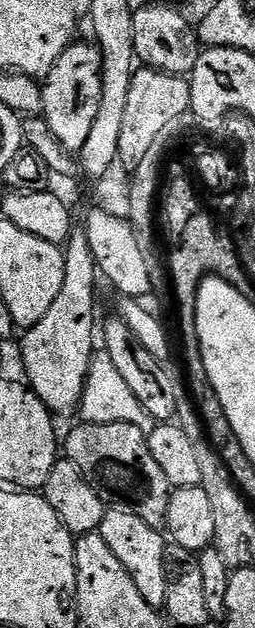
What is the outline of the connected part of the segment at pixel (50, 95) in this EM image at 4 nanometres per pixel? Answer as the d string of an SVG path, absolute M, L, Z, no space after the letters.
M72 42L70 47L57 57L53 69L42 80L43 110L49 129L53 129L53 137L64 149L77 153L89 138L89 129L93 129L93 121L97 117L97 105L101 105L101 81L103 80L103 58L94 42Z

